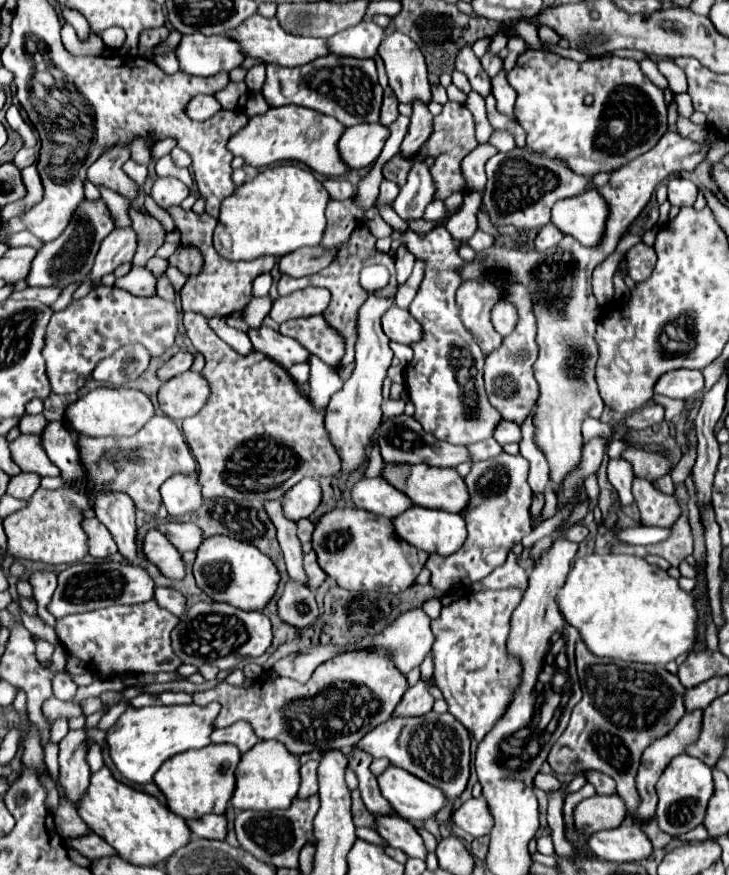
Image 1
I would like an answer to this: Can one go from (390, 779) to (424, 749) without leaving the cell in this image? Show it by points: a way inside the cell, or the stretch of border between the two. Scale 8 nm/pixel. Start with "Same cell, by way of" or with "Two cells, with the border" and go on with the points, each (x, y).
Two cells, with the border (391, 765), (411, 772), (417, 778), (421, 778), (426, 783), (440, 788), (445, 793), (447, 799), (446, 806), (435, 817)

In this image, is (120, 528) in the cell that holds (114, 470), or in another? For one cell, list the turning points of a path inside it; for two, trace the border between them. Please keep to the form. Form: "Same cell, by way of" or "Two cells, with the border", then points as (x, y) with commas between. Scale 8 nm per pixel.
Two cells, with the border (93, 493), (96, 492), (99, 488), (126, 492), (126, 495), (129, 495), (131, 496), (131, 498), (133, 498), (134, 505), (137, 507), (137, 511)

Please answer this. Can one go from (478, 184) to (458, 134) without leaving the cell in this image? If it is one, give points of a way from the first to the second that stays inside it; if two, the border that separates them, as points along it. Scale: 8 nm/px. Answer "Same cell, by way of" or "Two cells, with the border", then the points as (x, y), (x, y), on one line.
Two cells, with the border (465, 190), (466, 184), (460, 165), (463, 158), (470, 154), (478, 144)

